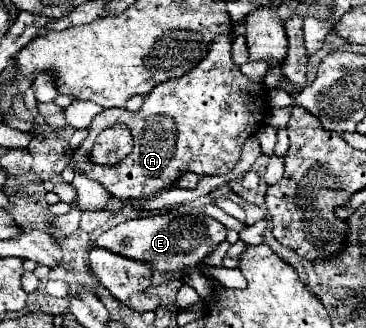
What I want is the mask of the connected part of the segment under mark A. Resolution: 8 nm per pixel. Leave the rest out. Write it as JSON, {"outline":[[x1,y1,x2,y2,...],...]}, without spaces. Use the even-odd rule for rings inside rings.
{"outline":[[230,34,216,36,210,50,196,68,166,84,158,84,154,92,144,96,138,112,126,108,110,108,94,116,90,134,74,152,74,170,84,170,92,180,100,182,112,196,120,200,150,198,154,192,168,188,182,172,224,176,240,160,244,142,264,124,268,104,262,82,252,82,232,62],[114,124,126,124,134,136,132,152,118,164,94,164,90,160,96,136]]}

